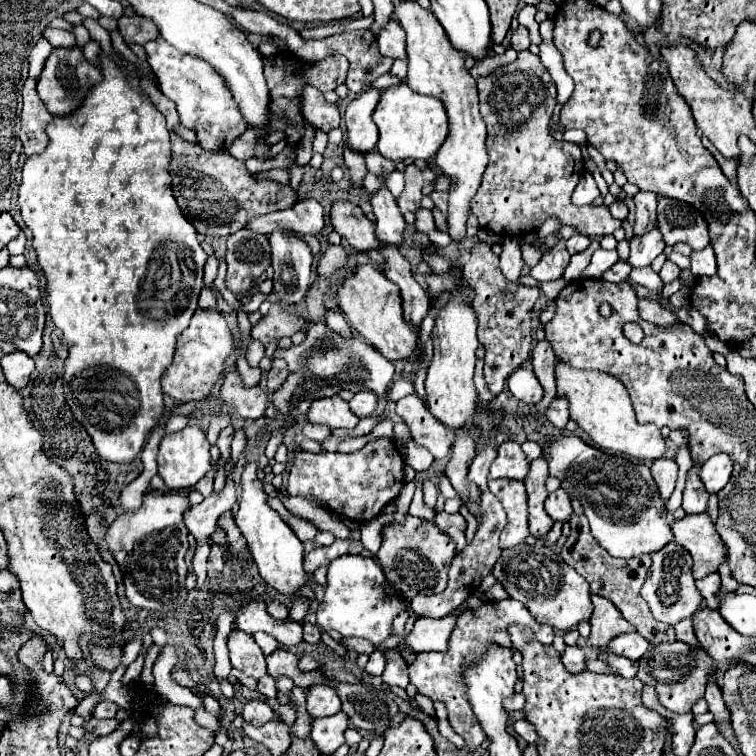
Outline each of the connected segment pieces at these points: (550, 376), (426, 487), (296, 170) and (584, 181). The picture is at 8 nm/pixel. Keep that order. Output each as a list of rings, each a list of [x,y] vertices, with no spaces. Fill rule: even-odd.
[[[541,341],[535,345],[533,349],[533,371],[539,379],[539,383],[543,385],[545,389],[545,395],[543,395],[543,401],[537,403],[539,411],[545,413],[547,405],[551,403],[551,399],[555,397],[557,393],[557,383],[555,383],[555,365],[557,365],[557,357],[551,349],[551,345],[547,341]]]
[[[424,481],[423,483],[423,500],[428,507],[433,508],[439,495],[439,490],[431,481]]]
[[[294,162],[288,166],[287,169],[289,171],[289,186],[292,189],[297,190],[305,172],[304,167],[299,166]]]
[[[585,173],[573,193],[573,203],[575,205],[589,205],[593,199],[597,199],[601,193],[597,189],[595,179],[591,177],[591,173]]]

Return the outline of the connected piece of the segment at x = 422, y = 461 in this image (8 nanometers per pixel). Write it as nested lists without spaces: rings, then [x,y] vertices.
[[[409,441],[409,445],[407,445],[407,457],[409,457],[409,465],[415,471],[425,471],[433,463],[431,453],[427,453],[425,449],[419,449],[419,445],[415,445],[415,441]]]

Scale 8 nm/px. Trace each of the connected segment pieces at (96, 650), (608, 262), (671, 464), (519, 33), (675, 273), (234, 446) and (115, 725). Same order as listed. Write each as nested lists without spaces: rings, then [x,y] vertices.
[[[91,645],[91,655],[93,655],[93,661],[99,669],[107,669],[107,671],[113,671],[117,669],[119,661],[121,661],[121,653],[123,649],[119,647],[97,647],[97,645]]]
[[[597,249],[593,253],[593,259],[589,263],[589,267],[583,271],[581,277],[601,277],[601,273],[611,267],[613,263],[617,263],[619,257],[617,257],[617,251],[607,251],[607,249]]]
[[[663,457],[651,465],[651,473],[653,473],[653,479],[659,487],[659,495],[663,501],[667,501],[675,489],[677,471],[679,471],[677,463],[673,459],[667,459],[667,457]]]
[[[517,27],[515,31],[513,31],[513,37],[511,37],[511,47],[519,53],[519,51],[527,49],[531,45],[531,41],[529,41],[529,31],[525,29],[525,27]]]
[[[665,261],[663,263],[663,267],[661,267],[661,271],[659,271],[659,277],[663,279],[663,283],[671,283],[673,279],[677,279],[679,277],[679,273],[681,273],[681,269],[673,263],[673,261]]]
[[[237,431],[237,433],[235,433],[235,439],[233,439],[233,443],[231,443],[231,459],[233,459],[233,465],[237,463],[237,455],[243,451],[245,443],[247,443],[247,439],[245,439],[243,431]]]
[[[93,719],[85,723],[85,731],[91,731],[95,735],[109,735],[121,727],[121,721],[117,719]]]

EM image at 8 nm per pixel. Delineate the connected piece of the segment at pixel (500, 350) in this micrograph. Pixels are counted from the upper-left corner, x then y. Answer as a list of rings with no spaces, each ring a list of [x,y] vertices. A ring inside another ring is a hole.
[[[477,243],[471,249],[469,259],[463,267],[463,287],[471,289],[475,293],[471,299],[471,307],[477,315],[477,323],[479,323],[477,337],[479,337],[479,343],[487,349],[485,381],[487,381],[493,397],[497,397],[503,389],[505,379],[527,359],[527,355],[531,351],[533,321],[531,321],[529,311],[539,297],[539,287],[527,287],[521,283],[507,281],[499,269],[499,257],[493,255],[491,245],[487,245],[487,243]],[[503,285],[507,285],[507,289],[515,289],[515,301],[503,301],[503,297],[499,297],[499,289],[503,289]]]

